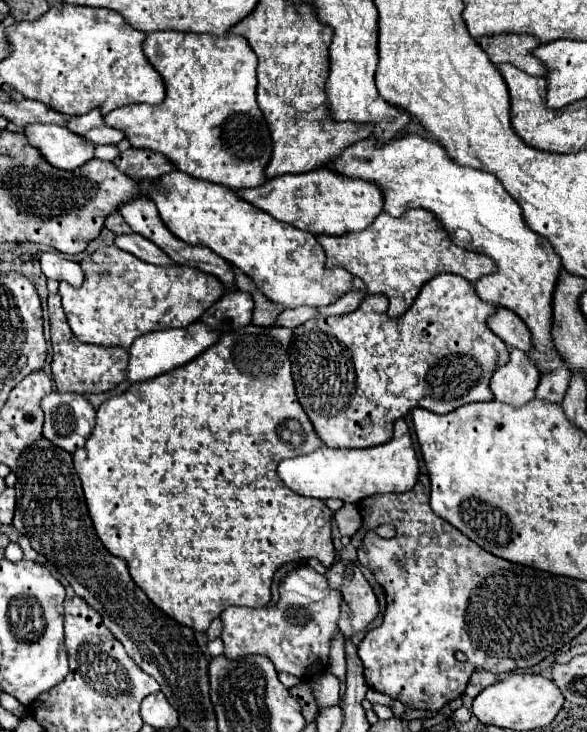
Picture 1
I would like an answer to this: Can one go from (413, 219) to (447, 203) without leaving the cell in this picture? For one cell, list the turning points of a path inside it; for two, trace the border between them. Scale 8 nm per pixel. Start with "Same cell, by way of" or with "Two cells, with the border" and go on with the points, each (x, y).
Two cells, with the border (384, 211), (398, 217), (408, 210), (423, 208), (431, 212), (438, 219), (442, 228), (448, 233), (453, 245), (473, 252)

